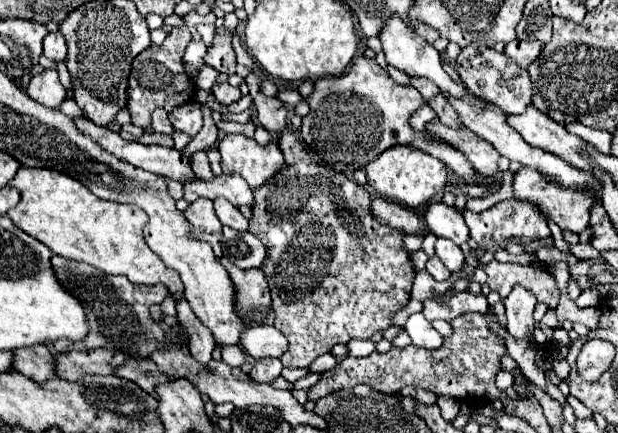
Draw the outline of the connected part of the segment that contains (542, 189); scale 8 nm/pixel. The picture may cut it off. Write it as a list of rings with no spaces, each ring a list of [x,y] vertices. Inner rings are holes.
[[[524,167],[514,175],[514,185],[512,185],[514,199],[518,201],[528,201],[532,203],[544,219],[552,219],[560,229],[568,229],[574,233],[580,233],[588,227],[590,219],[590,207],[596,203],[596,197],[592,193],[582,193],[582,191],[572,191],[572,189],[560,189],[552,183],[548,183],[544,177],[540,177],[538,171]]]

